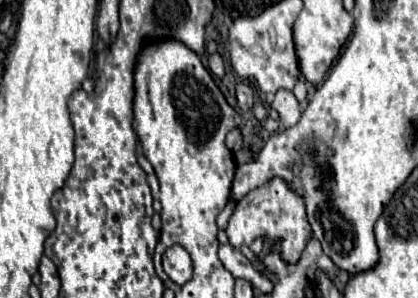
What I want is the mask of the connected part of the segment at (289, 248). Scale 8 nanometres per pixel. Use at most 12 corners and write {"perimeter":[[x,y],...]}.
{"perimeter":[[285,181],[247,193],[225,229],[233,247],[281,239],[297,261],[311,239],[303,199]]}

